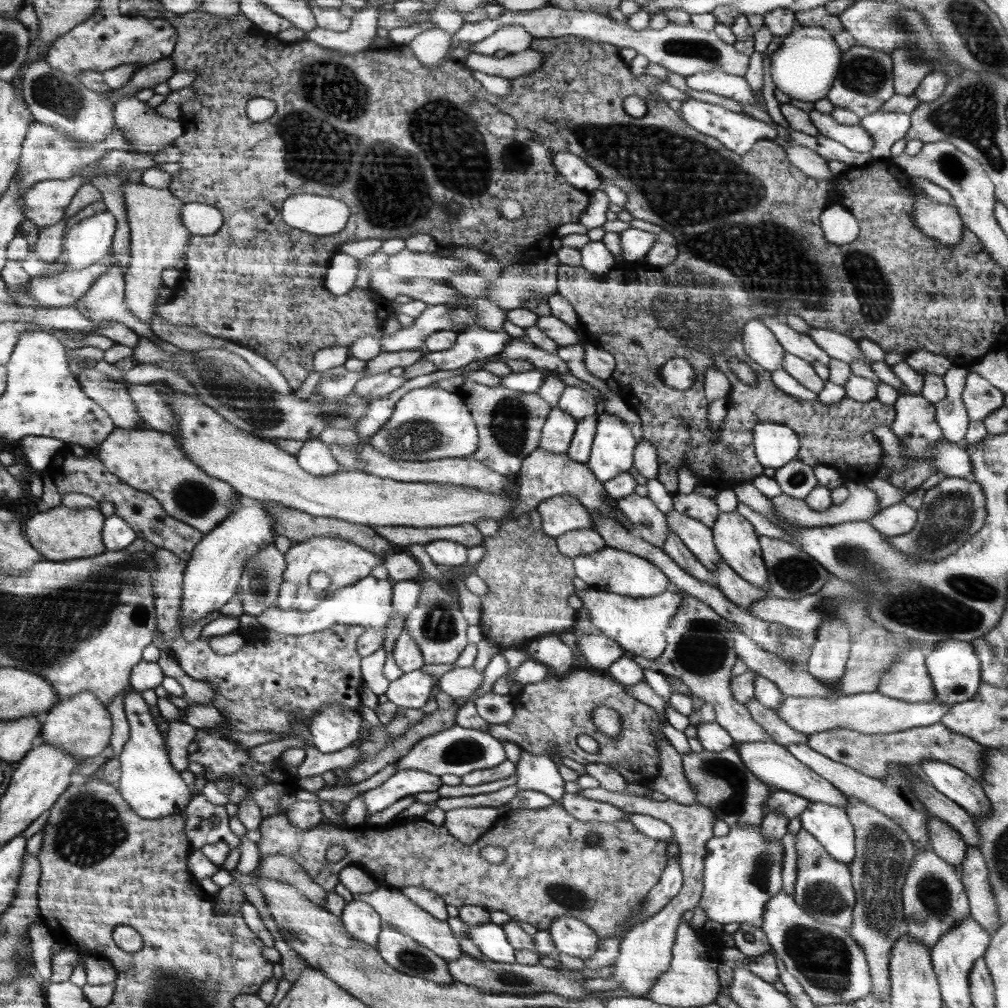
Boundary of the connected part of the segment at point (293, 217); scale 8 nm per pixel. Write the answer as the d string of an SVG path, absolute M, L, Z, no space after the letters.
M296 194L284 200L282 220L294 228L312 234L334 234L340 232L350 218L350 208L330 196Z

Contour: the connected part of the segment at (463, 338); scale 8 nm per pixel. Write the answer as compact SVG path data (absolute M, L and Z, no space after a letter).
M470 327L457 333L457 342L448 350L430 352L425 350L423 357L437 366L437 370L456 370L475 360L482 360L502 352L514 336L500 331L490 331L480 327Z

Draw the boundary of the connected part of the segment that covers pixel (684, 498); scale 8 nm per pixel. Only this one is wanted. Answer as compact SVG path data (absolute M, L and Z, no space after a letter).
M695 491L690 494L674 493L671 495L669 505L685 516L694 517L708 528L712 528L716 517L720 516L720 509L715 499L705 497Z

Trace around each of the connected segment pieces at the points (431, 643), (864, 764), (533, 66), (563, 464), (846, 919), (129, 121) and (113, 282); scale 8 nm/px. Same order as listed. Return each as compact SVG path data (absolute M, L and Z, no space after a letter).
M426 580L420 585L418 603L405 617L405 626L417 641L418 649L424 654L425 664L450 664L468 646L464 617L453 593L448 593L434 580Z
M941 722L882 734L866 734L846 728L833 728L830 731L809 735L805 745L834 762L849 766L874 779L886 779L887 766L892 762L919 765L927 760L937 760L963 770L978 782L981 782L982 773L985 771L985 754L991 749L990 746L974 742L965 734L950 730Z
M530 48L520 53L510 53L504 58L496 58L494 55L488 56L470 51L464 64L470 70L474 69L488 75L511 80L542 68L544 55L545 59L547 59L547 54L542 53L540 48L537 52Z
M539 446L524 460L518 474L521 480L521 489L518 491L517 506L512 515L513 518L524 518L524 514L536 511L537 507L546 499L552 499L558 495L572 495L578 497L578 500L585 505L590 513L596 514L598 512L598 514L602 514L602 516L622 525L615 517L612 507L608 507L610 502L604 499L606 498L604 494L609 496L605 485L597 479L587 463L579 463L566 453L546 452Z
M802 828L795 834L795 841L795 849L799 854L793 894L796 904L822 924L847 929L852 924L852 913L856 904L849 865L834 860L822 844Z
M135 97L129 99L118 100L114 104L114 124L117 128L121 128L125 132L125 136L133 141L134 147L130 150L138 152L147 152L156 158L158 152L168 148L174 148L177 137L182 136L184 129L181 120L168 120L168 118L160 118L154 108L150 108L145 102L137 100Z
M113 251L108 254L113 258L113 264L109 266L109 269L97 278L97 281L92 284L91 289L86 292L84 296L81 296L74 304L79 310L80 314L84 318L88 318L92 324L95 324L95 328L98 325L112 324L112 322L120 322L120 324L126 325L139 335L143 335L148 338L153 337L153 330L147 327L147 324L140 322L136 316L130 314L126 297L125 297L125 275L122 272L118 259L115 258Z

